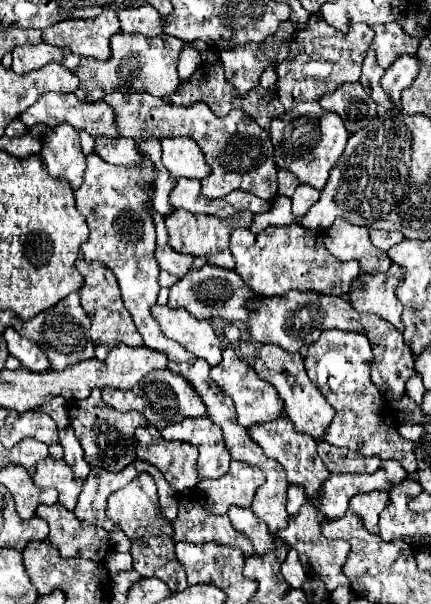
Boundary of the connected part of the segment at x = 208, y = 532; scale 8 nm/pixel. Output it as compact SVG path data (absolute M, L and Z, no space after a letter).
M187 496L179 502L179 514L173 520L175 528L175 542L215 542L221 546L233 546L243 550L245 556L253 554L253 544L247 536L241 532L235 532L229 516L215 516L211 512L205 512L197 500L191 500Z

